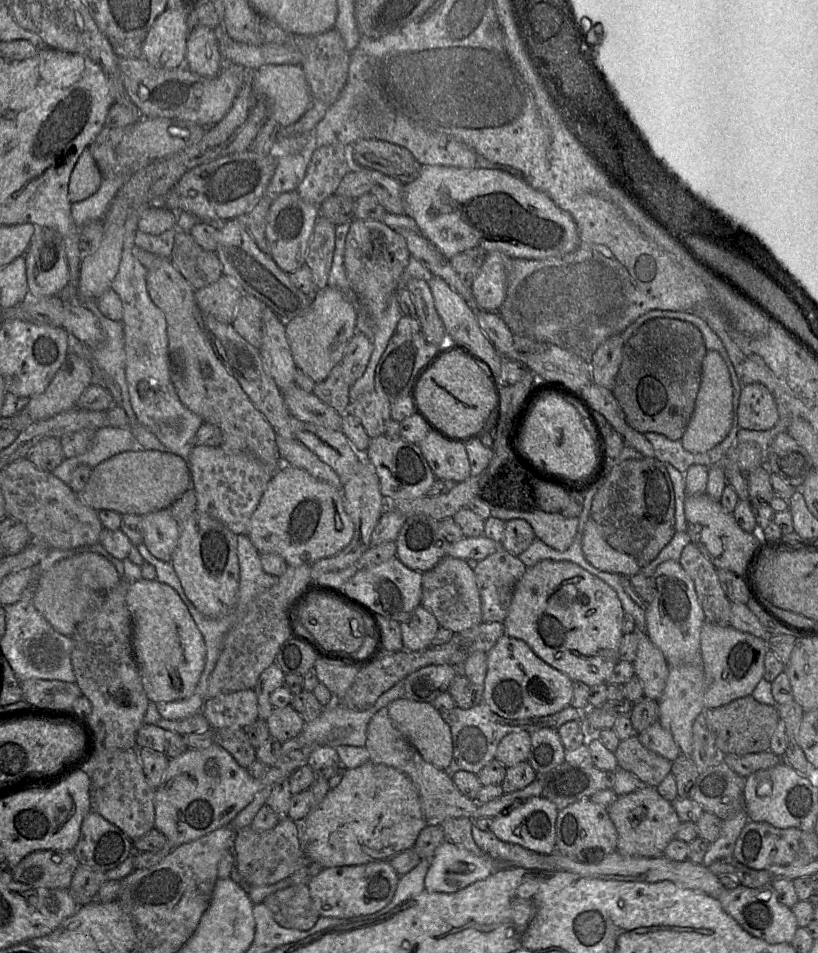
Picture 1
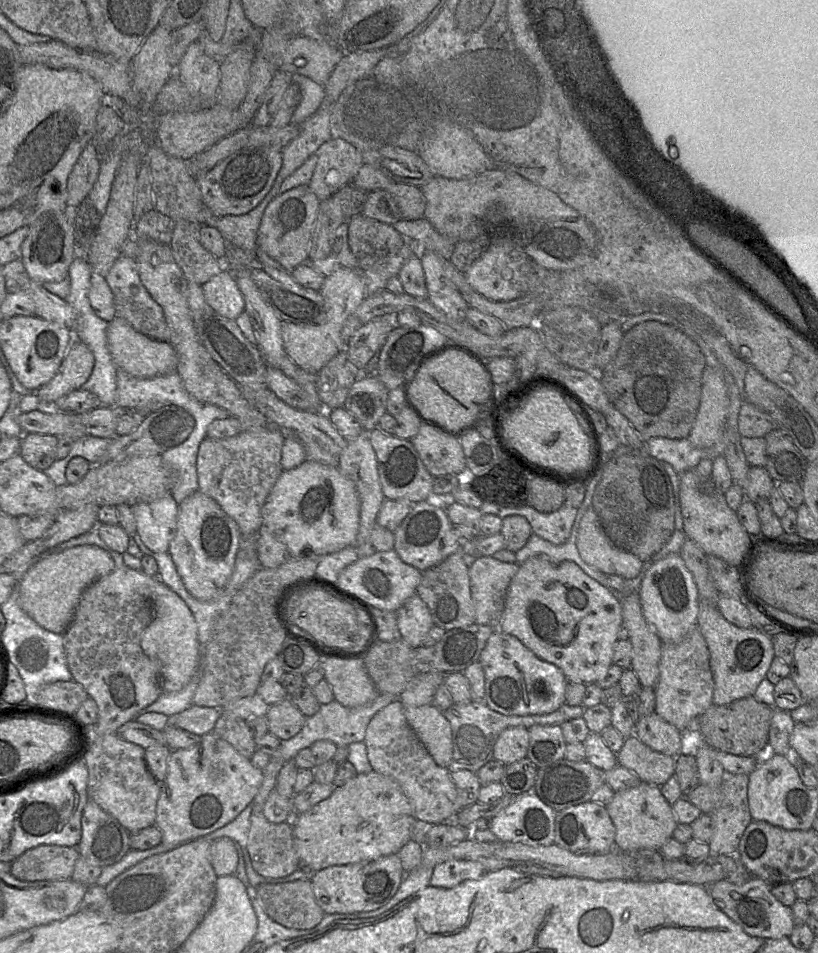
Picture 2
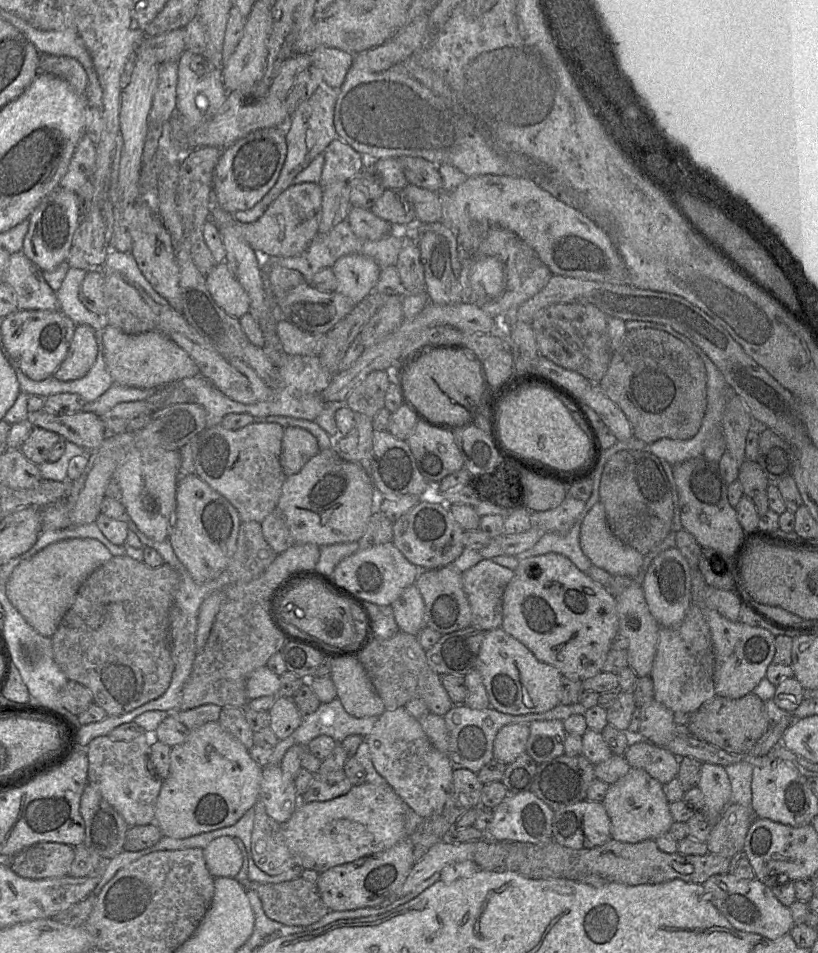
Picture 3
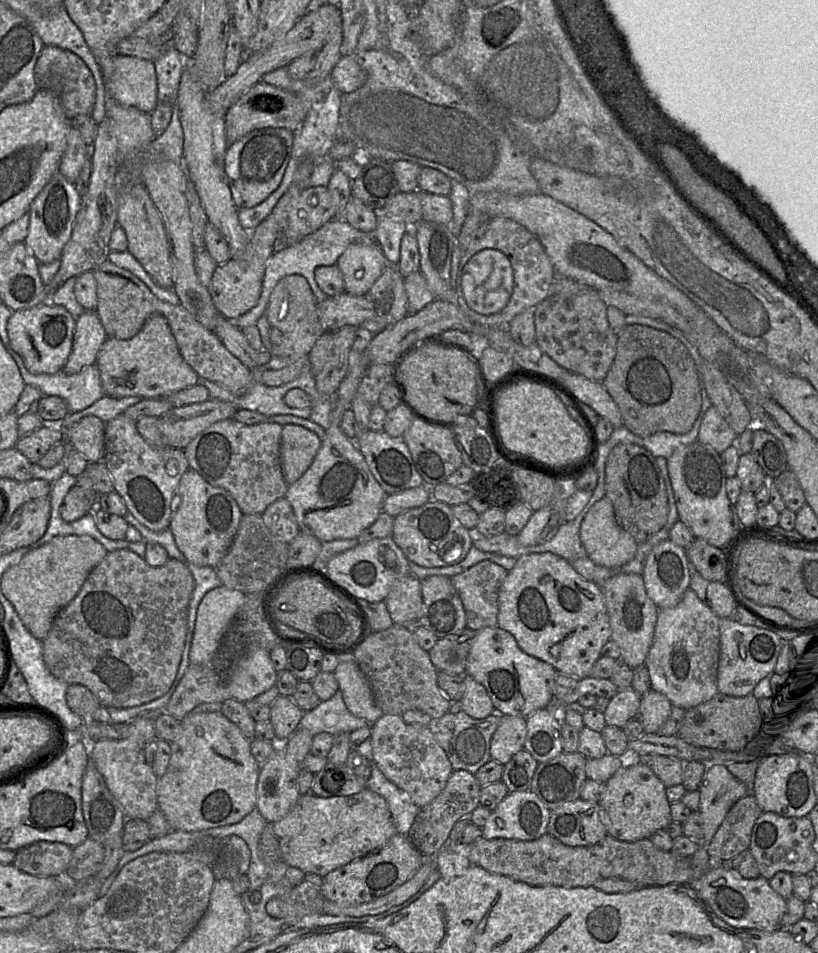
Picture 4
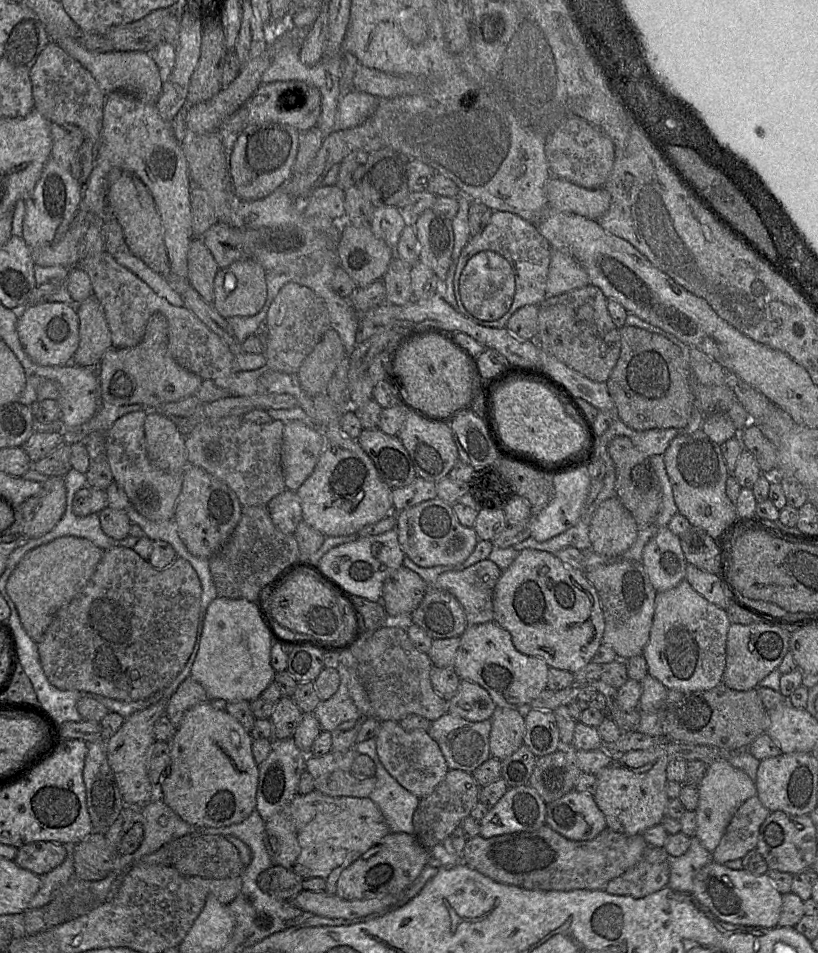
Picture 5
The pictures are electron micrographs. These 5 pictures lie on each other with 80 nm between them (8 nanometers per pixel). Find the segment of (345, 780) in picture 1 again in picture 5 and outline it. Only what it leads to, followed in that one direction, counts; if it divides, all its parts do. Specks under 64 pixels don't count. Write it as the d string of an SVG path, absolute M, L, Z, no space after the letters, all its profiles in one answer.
M317 789L306 794L298 793L288 804L265 821L267 850L273 865L281 865L303 879L308 877L326 878L331 871L347 865L376 846L390 833L384 816L378 806L369 798L332 797Z

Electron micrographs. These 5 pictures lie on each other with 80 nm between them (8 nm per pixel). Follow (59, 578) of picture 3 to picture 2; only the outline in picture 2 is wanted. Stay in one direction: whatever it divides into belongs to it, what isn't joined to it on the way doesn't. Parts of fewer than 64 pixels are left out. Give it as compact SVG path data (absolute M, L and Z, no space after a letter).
M95 545L76 546L52 554L32 565L18 581L18 605L42 628L63 634L85 589L115 568L109 553Z

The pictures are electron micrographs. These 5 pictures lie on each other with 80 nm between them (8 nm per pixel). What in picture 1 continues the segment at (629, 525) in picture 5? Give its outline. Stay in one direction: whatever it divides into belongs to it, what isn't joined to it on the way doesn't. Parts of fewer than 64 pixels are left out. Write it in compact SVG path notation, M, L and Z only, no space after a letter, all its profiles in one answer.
M591 516L585 524L582 552L592 566L603 572L631 577L642 569L633 557L613 549L606 542Z

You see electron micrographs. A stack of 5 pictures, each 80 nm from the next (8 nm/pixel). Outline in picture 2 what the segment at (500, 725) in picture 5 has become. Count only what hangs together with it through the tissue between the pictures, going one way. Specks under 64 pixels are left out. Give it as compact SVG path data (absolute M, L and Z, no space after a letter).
M517 726L504 729L498 736L493 750L493 759L510 765L527 756L529 731Z

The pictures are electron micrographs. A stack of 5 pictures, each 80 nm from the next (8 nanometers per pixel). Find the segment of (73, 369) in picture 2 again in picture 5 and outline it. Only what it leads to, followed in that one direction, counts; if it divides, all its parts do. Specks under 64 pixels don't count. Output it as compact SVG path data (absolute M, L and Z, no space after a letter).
M94 295L79 304L77 316L79 342L69 364L97 367L103 353L112 343L103 309Z

